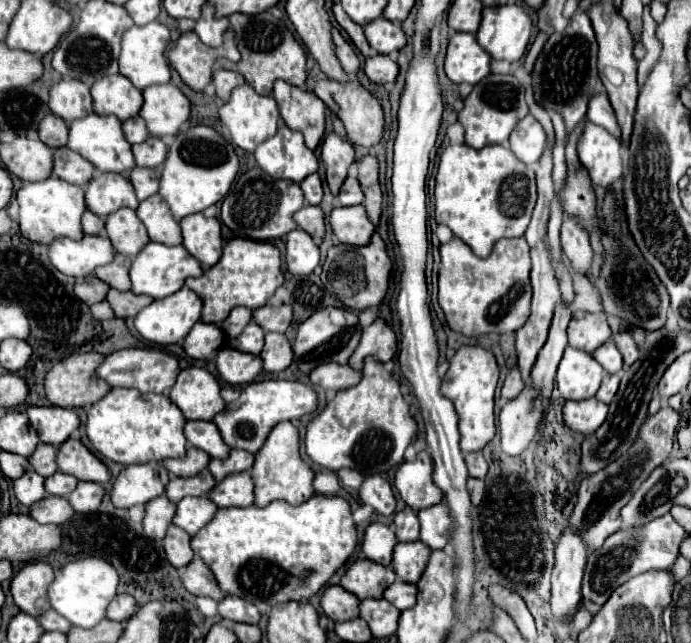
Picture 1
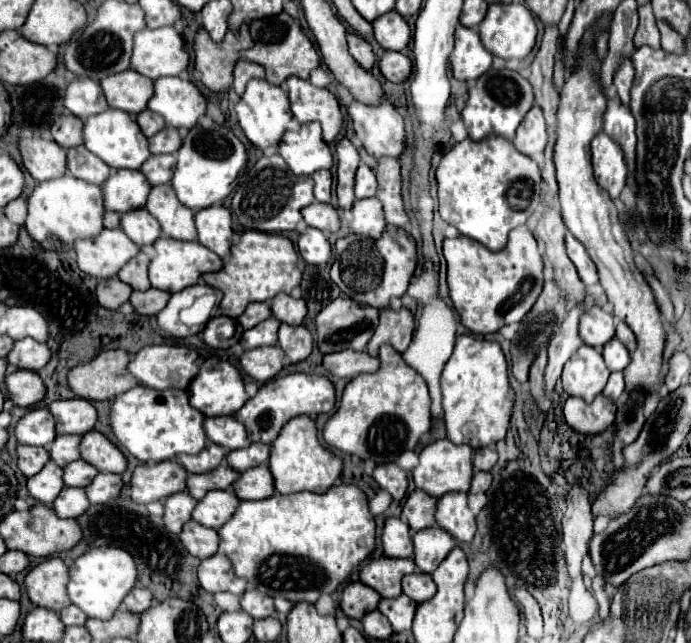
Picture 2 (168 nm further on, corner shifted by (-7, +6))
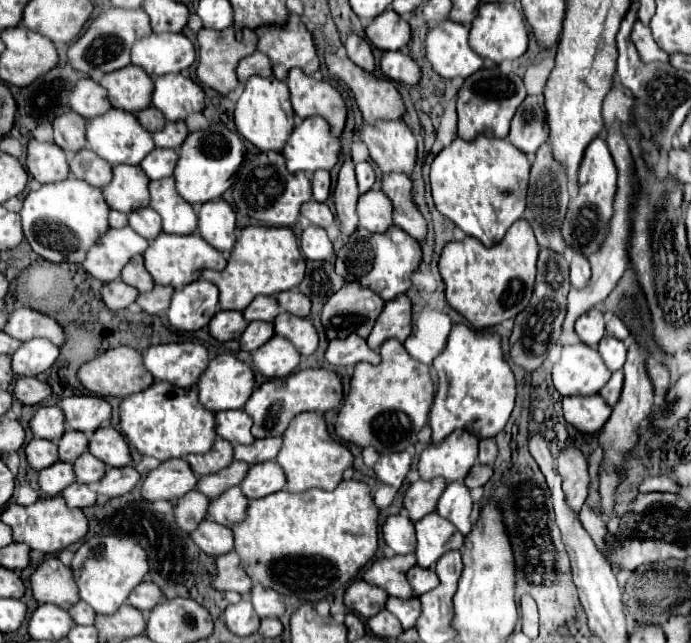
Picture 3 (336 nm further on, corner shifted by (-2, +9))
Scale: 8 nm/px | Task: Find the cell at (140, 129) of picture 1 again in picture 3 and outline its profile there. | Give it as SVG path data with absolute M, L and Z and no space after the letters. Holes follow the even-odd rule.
M147 107L143 111L137 113L137 119L139 123L149 131L149 133L155 133L155 131L161 131L165 127L165 119L163 119L163 113L157 109L157 107Z

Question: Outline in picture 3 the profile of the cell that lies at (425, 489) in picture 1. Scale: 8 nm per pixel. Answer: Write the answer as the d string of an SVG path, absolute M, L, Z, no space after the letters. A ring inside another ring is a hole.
M453 431L441 445L429 445L419 459L419 477L445 477L447 481L465 479L477 461L479 439L471 431Z

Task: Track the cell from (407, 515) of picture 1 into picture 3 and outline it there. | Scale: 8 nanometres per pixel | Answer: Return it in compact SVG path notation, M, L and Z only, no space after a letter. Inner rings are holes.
M419 479L419 481L415 481L407 489L407 495L405 495L405 509L411 517L411 521L417 521L417 519L433 513L445 487L447 487L447 483L443 483L443 479L431 479L431 481Z

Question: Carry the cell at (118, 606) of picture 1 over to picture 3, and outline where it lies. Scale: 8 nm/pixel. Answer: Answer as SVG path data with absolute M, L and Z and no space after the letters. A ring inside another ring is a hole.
M143 581L129 595L129 603L133 607L137 607L139 611L143 611L143 613L149 613L161 599L163 599L163 591L155 583L151 583L151 581Z

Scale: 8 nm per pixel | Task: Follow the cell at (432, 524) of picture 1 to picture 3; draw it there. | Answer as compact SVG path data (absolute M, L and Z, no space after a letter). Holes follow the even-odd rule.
M447 483L447 489L443 491L437 513L445 519L449 519L463 535L471 531L471 511L473 511L473 501L469 495L469 489L465 483Z

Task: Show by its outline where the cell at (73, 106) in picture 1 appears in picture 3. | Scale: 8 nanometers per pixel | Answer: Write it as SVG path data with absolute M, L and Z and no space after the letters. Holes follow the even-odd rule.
M81 79L75 85L69 97L69 105L75 113L83 115L85 119L93 119L97 115L103 115L107 109L111 109L107 91L93 79Z

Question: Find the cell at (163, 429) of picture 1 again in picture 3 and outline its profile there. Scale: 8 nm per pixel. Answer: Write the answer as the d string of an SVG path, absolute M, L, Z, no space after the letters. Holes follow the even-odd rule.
M155 381L149 389L133 393L121 401L121 431L141 455L151 455L159 461L191 453L207 453L217 437L215 413L199 403L197 389L181 389L163 381Z

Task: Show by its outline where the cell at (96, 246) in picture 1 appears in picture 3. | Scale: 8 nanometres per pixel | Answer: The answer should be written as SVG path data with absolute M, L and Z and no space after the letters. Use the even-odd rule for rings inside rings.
M131 227L109 229L87 253L83 267L101 283L115 281L133 255L143 255L149 247L147 239Z

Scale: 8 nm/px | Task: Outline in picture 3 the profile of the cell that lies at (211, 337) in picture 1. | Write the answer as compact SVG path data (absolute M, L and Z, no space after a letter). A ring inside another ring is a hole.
M219 311L209 323L209 333L217 341L231 341L231 339L239 339L243 327L247 327L247 323L241 311Z

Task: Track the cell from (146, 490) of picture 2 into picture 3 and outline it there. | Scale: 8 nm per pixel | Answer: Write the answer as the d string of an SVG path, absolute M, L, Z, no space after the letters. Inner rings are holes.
M169 459L145 477L141 493L147 501L167 499L175 503L187 491L193 491L195 483L197 477L185 459Z

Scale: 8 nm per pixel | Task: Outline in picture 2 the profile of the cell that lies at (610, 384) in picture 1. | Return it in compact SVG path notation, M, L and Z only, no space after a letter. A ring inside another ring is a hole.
M612 372L602 394L610 400L618 400L622 396L622 392L624 392L624 372Z

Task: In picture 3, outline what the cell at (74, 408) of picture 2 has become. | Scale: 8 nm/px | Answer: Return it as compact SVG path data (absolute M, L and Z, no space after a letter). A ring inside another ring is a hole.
M95 395L61 399L59 407L65 413L67 427L83 433L95 433L113 415L111 405L103 397L95 397Z

